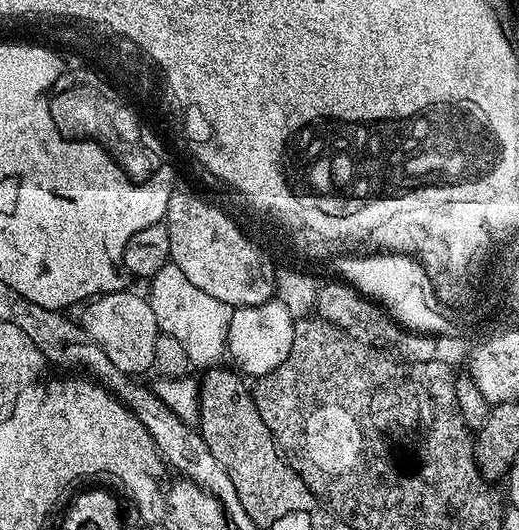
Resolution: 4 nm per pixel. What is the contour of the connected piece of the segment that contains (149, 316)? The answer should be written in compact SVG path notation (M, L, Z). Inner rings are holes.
M102 293L84 306L85 314L79 317L80 324L91 335L99 347L119 367L119 371L130 375L150 372L155 359L155 339L159 336L155 311L151 311L148 300L137 293Z

